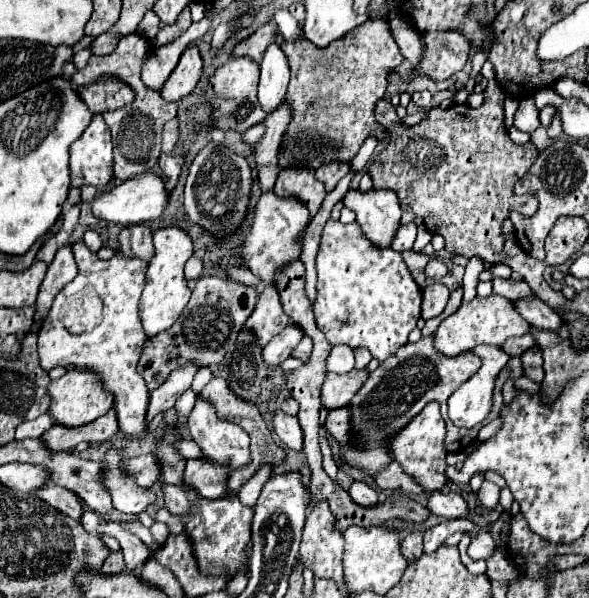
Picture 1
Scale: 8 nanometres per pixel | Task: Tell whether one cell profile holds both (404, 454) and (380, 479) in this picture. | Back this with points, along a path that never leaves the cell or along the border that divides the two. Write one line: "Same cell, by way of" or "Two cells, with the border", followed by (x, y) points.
Two cells, with the border (392, 461), (398, 462), (403, 472), (413, 477), (414, 481), (417, 481), (417, 484), (424, 490), (424, 493)

